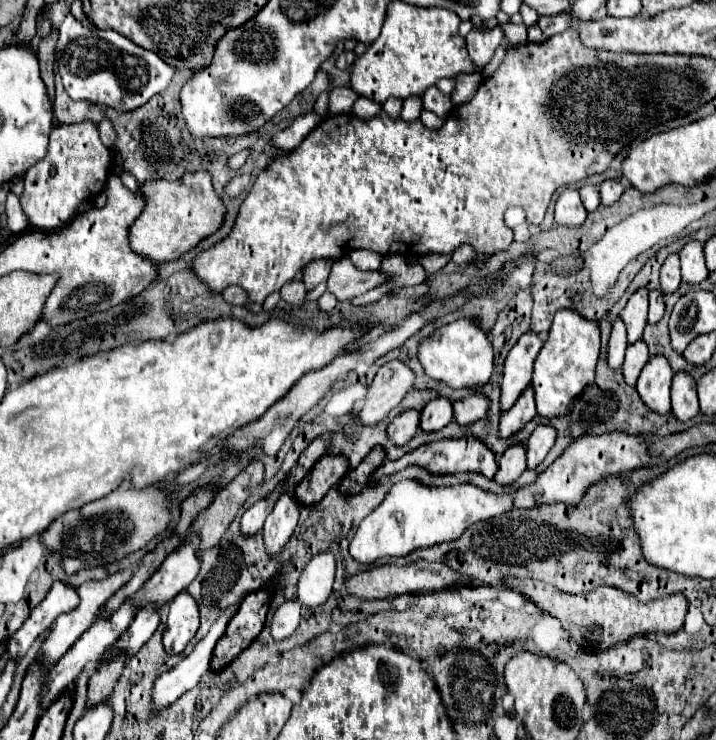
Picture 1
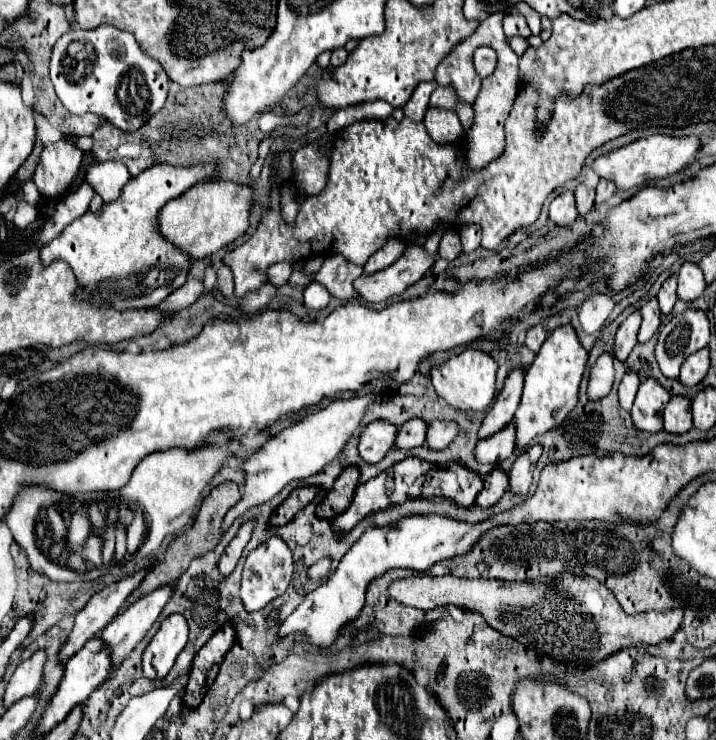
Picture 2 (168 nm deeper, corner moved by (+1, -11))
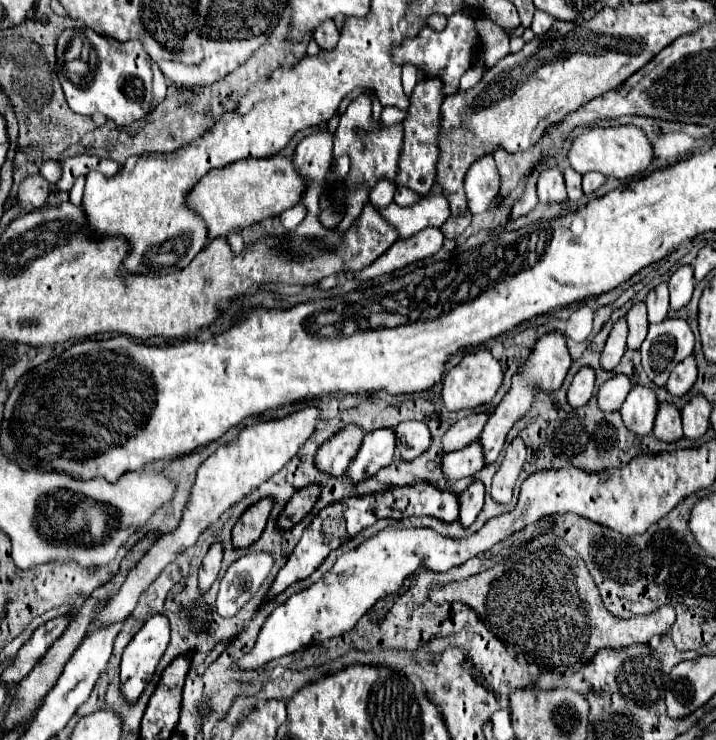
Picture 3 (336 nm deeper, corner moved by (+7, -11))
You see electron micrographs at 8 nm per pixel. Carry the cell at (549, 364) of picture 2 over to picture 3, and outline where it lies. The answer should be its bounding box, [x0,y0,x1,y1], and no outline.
[479,331,571,463]

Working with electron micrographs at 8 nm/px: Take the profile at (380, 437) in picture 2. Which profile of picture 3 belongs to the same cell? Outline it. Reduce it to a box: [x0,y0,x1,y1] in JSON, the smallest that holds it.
[315,425,367,477]

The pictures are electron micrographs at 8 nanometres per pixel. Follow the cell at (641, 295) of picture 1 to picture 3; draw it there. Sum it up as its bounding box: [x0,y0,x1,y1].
[601,317,627,371]

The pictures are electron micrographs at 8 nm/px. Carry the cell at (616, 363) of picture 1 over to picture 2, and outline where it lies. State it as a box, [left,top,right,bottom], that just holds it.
[587,353,615,401]

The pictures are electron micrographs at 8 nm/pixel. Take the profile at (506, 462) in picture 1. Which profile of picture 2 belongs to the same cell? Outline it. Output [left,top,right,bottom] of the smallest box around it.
[475,469,509,509]

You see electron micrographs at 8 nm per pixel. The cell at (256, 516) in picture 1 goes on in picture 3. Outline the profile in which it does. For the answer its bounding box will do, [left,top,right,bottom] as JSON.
[199,543,223,591]

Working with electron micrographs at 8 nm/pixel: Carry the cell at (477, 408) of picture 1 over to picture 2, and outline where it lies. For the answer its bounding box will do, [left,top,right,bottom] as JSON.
[425,421,457,451]

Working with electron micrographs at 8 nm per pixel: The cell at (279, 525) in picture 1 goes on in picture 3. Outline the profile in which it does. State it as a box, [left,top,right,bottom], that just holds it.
[217,551,275,617]

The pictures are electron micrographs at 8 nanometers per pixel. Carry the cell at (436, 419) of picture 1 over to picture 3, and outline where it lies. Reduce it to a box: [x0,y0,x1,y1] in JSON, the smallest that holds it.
[347,429,397,481]

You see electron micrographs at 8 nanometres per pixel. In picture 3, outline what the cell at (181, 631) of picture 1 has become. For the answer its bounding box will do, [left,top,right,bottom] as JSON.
[121,615,169,701]

